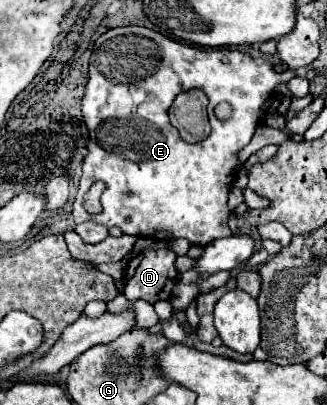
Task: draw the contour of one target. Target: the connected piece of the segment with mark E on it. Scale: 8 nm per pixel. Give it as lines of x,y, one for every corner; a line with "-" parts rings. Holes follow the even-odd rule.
123,26
107,30
95,42
89,62
89,82
85,88
85,96
81,100
83,118
89,130
89,154
83,160
83,174
73,204
75,224
93,220
107,228
117,226
123,230
123,234
129,236
149,236
163,242
185,238
197,246
205,246
211,240
229,236
231,230
227,228
227,194
233,186
237,172
237,152
243,146
247,146
253,138
253,132
259,124
259,110
263,102
275,92
275,86
279,82
287,82
293,76
295,74
291,70
283,74
275,72
273,64
269,62
257,64
247,52
203,50
183,42
175,42
143,26
-
223,56
227,56
227,64
223,62
-
191,88
203,90
209,98
207,112
211,134
197,144
183,142
179,132
171,126
167,118
167,110
173,104
175,96
-
219,102
229,102
233,108
233,116
225,122
217,120
213,114
213,108
-
97,180
103,180
107,184
105,192
101,194
103,210
99,214
89,214
83,206
83,198
91,184
95,184

